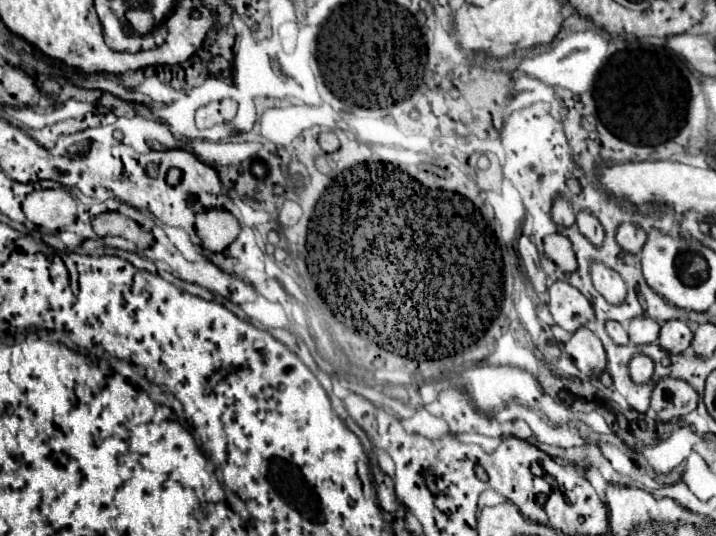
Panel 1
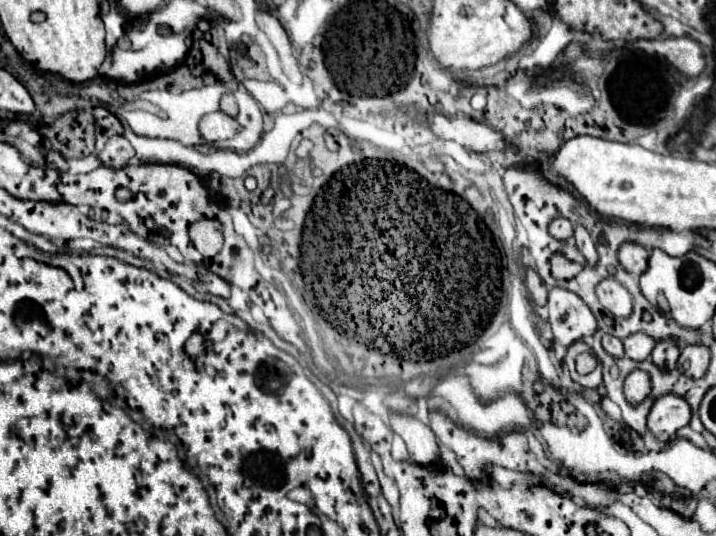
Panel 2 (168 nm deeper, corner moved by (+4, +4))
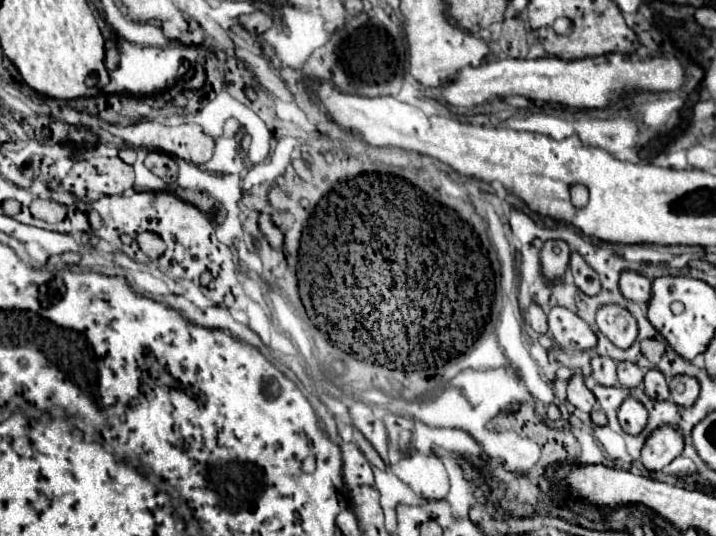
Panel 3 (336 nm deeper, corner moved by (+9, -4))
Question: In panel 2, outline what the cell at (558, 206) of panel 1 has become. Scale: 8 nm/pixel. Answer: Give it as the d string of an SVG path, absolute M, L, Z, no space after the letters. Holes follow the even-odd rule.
M556 218L556 220L550 222L550 234L556 240L562 240L564 242L564 240L568 240L574 234L574 226L566 218Z

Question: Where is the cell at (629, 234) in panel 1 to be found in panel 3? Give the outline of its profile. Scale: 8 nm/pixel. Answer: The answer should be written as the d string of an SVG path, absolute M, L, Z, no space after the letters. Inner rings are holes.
M623 270L619 278L619 286L627 300L647 302L647 298L651 296L651 280L635 270Z

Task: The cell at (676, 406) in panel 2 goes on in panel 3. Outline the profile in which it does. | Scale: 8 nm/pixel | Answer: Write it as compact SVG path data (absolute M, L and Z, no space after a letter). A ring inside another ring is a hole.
M665 424L649 434L641 450L641 462L647 470L655 472L667 466L677 454L681 454L681 450L683 450L683 434L679 432L677 426Z

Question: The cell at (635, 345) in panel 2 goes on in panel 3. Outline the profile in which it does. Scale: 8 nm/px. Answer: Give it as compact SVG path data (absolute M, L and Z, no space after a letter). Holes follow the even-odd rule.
M623 360L623 362L617 364L617 374L619 374L619 384L621 384L621 386L639 386L639 384L643 382L645 370L639 368L639 366L633 364L633 362Z

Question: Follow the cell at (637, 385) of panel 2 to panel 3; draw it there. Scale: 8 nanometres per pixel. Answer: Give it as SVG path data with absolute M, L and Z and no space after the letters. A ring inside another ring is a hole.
M633 396L625 398L625 402L621 404L617 416L619 416L621 428L625 432L629 432L629 434L639 434L645 428L645 424L647 424L647 410L645 410L645 406L639 400L635 400Z

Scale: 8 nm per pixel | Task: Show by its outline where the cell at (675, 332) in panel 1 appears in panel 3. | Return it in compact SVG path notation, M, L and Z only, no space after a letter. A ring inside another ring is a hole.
M647 370L645 374L645 392L651 396L651 398L669 398L669 388L667 388L667 380L663 376L661 370Z

